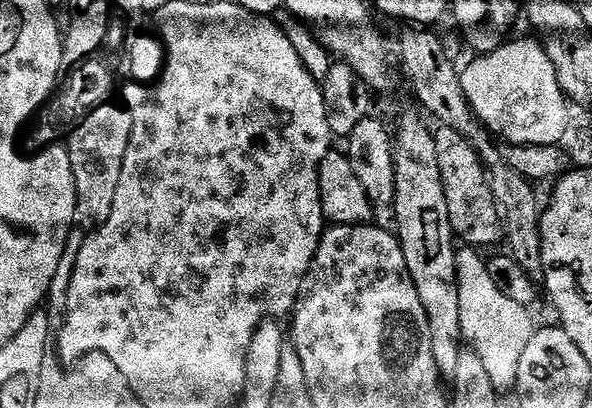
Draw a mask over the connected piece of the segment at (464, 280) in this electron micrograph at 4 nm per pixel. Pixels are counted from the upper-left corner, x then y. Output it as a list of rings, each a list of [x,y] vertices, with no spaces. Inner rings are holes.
[[[473,248],[457,250],[457,287],[459,288],[459,324],[464,345],[483,360],[487,368],[487,376],[491,376],[491,384],[499,392],[514,387],[519,372],[519,356],[523,356],[523,348],[527,348],[527,340],[531,340],[535,323],[524,306],[515,304],[511,296],[503,296],[499,288],[491,280],[485,267],[486,259],[480,258]]]

